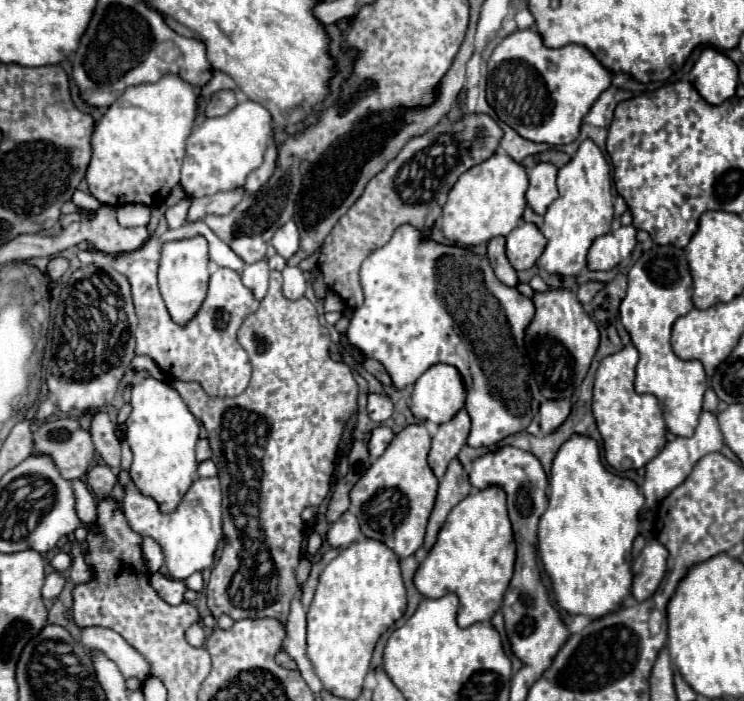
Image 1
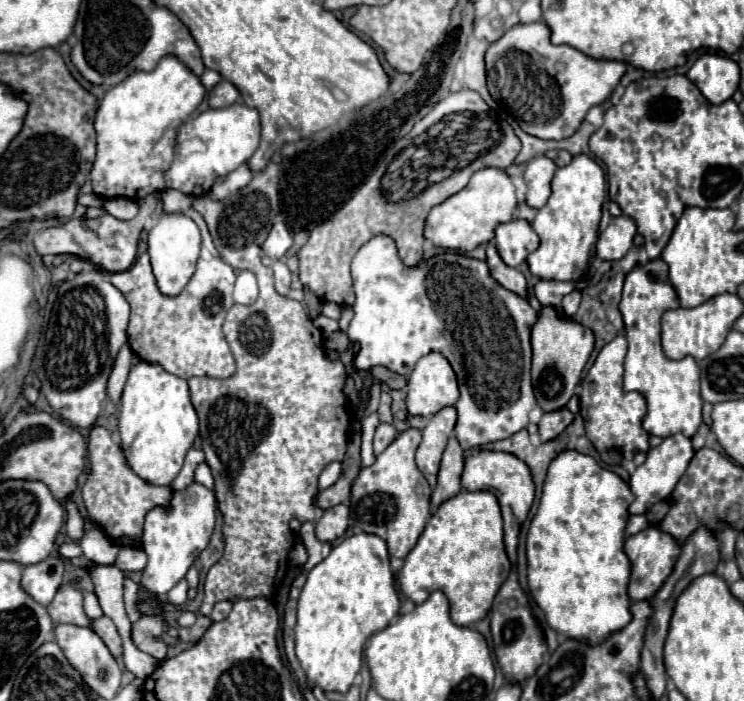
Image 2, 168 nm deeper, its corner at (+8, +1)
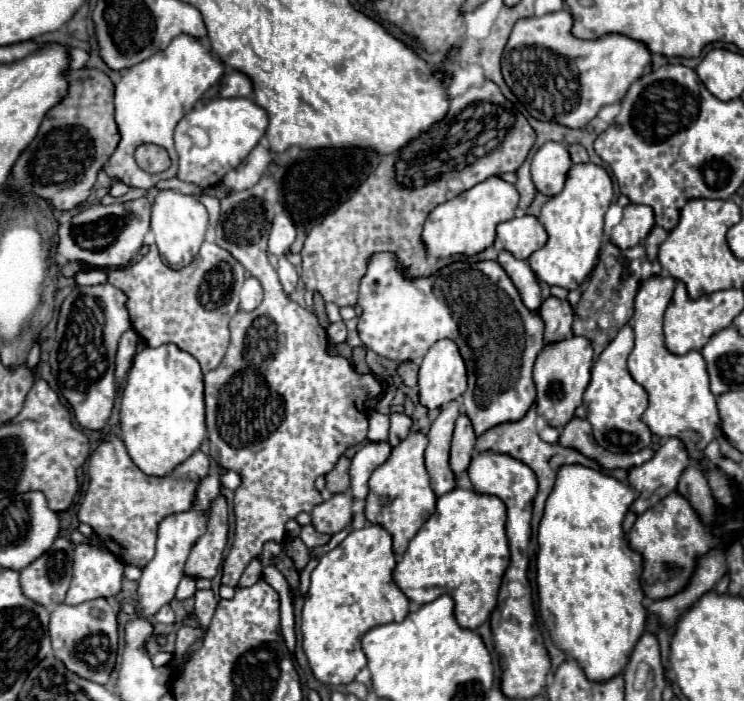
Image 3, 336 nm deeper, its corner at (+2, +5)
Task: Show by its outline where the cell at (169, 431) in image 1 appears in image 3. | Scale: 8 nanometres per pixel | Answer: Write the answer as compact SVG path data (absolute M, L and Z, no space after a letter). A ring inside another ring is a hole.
M165 344L159 348L143 348L129 370L127 386L121 396L121 440L127 446L133 462L149 476L169 476L175 466L185 462L195 450L199 450L201 440L205 438L205 402L203 402L203 372L199 362L177 350L173 344Z

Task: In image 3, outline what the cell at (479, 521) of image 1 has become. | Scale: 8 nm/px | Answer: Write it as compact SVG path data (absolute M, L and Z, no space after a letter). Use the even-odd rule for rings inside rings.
M457 486L437 500L435 514L421 526L409 542L403 560L395 566L393 580L403 594L417 604L427 604L441 594L449 594L455 600L459 626L475 630L489 620L507 566L505 504L497 496Z

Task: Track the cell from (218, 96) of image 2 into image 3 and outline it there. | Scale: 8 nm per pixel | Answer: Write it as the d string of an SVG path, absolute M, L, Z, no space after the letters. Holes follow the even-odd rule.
M233 72L225 78L221 78L219 94L223 98L235 98L235 96L245 96L247 98L247 96L253 94L253 86L251 86L251 80L243 72Z

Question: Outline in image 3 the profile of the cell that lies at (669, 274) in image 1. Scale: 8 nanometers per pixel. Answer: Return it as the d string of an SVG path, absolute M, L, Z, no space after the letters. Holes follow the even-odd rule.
M651 276L641 282L635 294L635 314L631 318L635 348L629 354L629 372L637 384L649 394L649 408L643 422L661 438L677 436L689 452L705 450L719 424L715 396L709 390L709 376L703 356L693 350L683 356L673 356L663 344L663 312L671 302L675 280L671 276Z

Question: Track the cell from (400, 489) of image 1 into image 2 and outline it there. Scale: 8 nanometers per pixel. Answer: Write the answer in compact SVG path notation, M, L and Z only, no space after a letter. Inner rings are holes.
M409 428L401 432L381 452L373 466L361 468L351 488L351 516L355 524L369 534L377 534L387 542L393 558L405 558L421 536L427 518L431 516L431 486L415 466L415 450L421 442L421 432Z

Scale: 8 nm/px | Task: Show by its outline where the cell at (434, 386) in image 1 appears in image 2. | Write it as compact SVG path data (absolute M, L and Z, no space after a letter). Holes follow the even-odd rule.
M439 352L423 356L409 376L407 410L417 416L433 416L445 406L453 406L459 400L457 378Z

